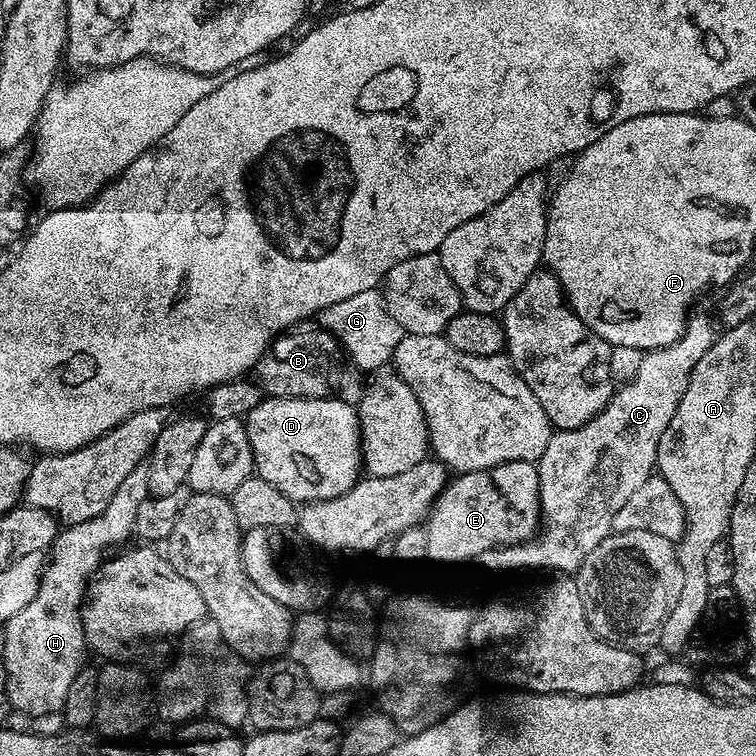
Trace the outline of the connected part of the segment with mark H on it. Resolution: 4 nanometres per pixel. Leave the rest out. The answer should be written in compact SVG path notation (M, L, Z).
M147 463L139 464L114 490L114 498L94 518L81 524L65 527L57 535L44 565L38 592L28 606L18 610L14 618L4 625L4 656L6 666L6 690L8 702L13 709L33 718L59 713L66 702L66 694L74 683L78 670L85 667L84 627L80 608L88 582L96 569L104 563L115 544L127 545L134 536L134 518L140 503L149 496Z

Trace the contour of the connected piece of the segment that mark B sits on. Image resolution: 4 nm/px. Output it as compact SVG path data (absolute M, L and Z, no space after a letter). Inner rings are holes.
M319 326L303 328L277 336L256 363L254 380L259 384L261 393L291 400L323 400L333 391L334 373L338 368L336 340Z

